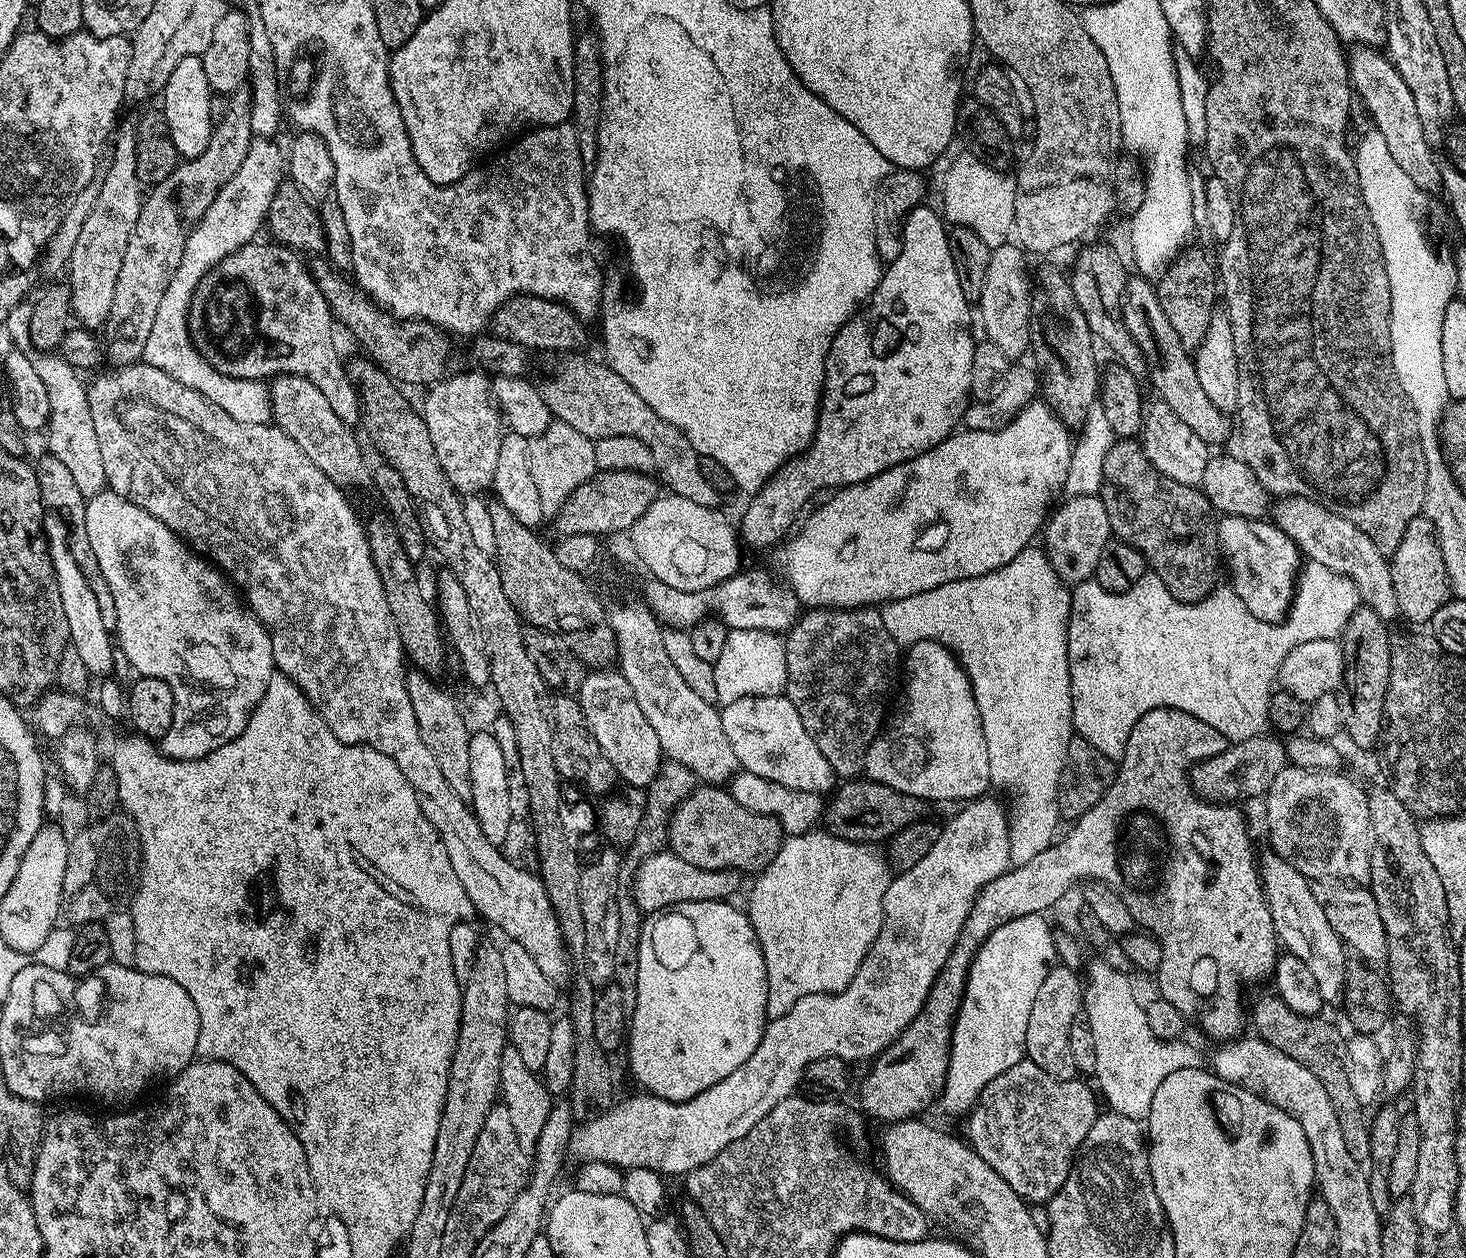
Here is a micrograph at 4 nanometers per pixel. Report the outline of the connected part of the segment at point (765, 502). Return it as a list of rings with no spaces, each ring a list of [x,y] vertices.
[[[927,206],[912,209],[902,221],[902,239],[900,241],[900,253],[883,269],[878,286],[873,290],[866,306],[861,307],[852,319],[840,327],[834,342],[830,346],[830,354],[826,358],[826,370],[824,371],[824,395],[820,398],[820,417],[816,419],[816,433],[812,435],[812,444],[807,452],[795,456],[793,460],[782,465],[762,486],[760,492],[751,497],[752,500],[744,508],[744,517],[738,520],[738,535],[745,545],[752,548],[768,548],[771,544],[779,545],[793,531],[797,523],[796,515],[808,504],[808,499],[815,492],[823,488],[827,490],[839,490],[850,484],[857,484],[863,480],[874,478],[882,474],[886,469],[898,466],[907,460],[918,458],[918,454],[926,454],[934,446],[941,444],[945,438],[957,431],[958,425],[963,421],[964,410],[970,403],[970,374],[974,362],[974,350],[977,341],[972,340],[972,332],[968,327],[974,324],[974,316],[968,313],[970,301],[962,294],[962,286],[958,286],[958,270],[954,270],[954,261],[950,258],[950,246],[948,245],[948,228],[942,219],[941,213]]]

